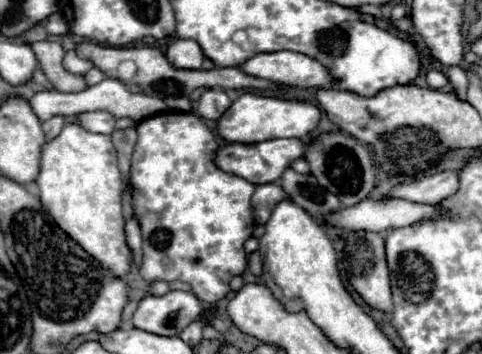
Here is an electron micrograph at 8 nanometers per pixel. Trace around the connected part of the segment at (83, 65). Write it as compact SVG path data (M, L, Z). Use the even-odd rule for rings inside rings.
M67 51L63 59L64 68L76 75L85 75L93 67L90 61L76 57L76 51Z

